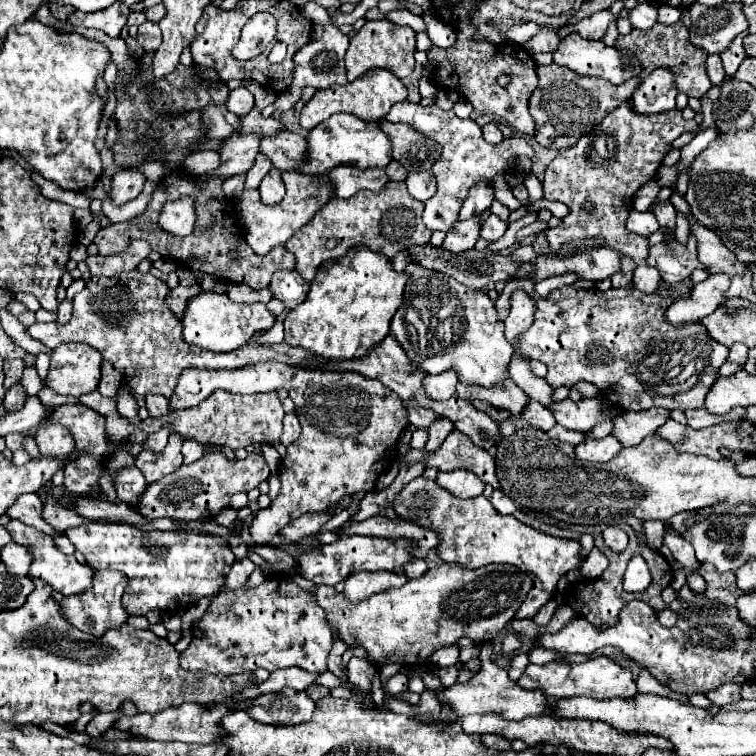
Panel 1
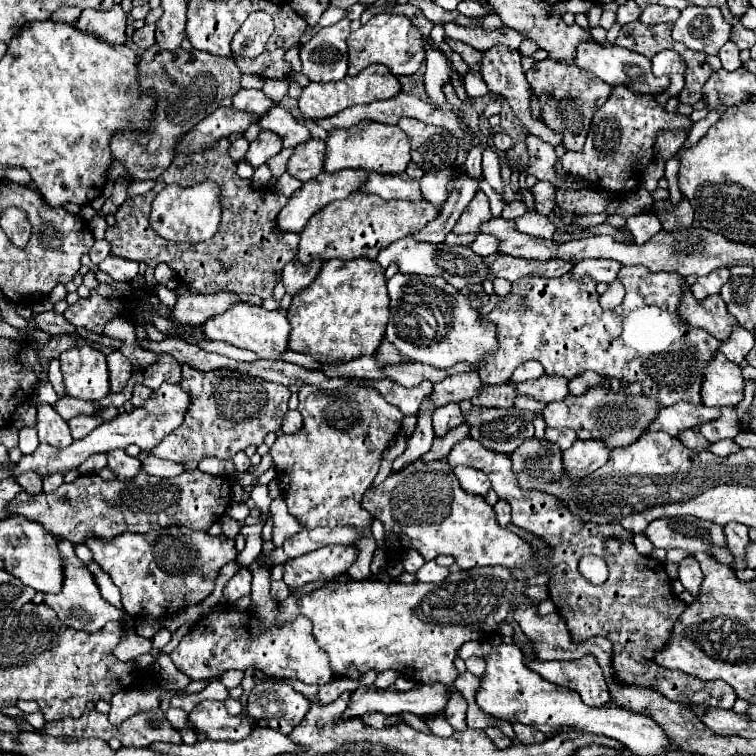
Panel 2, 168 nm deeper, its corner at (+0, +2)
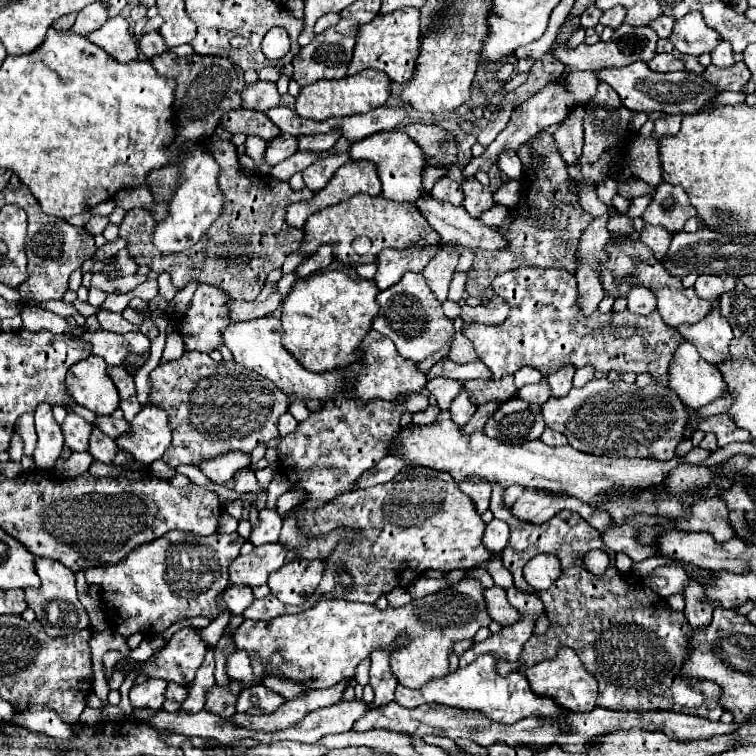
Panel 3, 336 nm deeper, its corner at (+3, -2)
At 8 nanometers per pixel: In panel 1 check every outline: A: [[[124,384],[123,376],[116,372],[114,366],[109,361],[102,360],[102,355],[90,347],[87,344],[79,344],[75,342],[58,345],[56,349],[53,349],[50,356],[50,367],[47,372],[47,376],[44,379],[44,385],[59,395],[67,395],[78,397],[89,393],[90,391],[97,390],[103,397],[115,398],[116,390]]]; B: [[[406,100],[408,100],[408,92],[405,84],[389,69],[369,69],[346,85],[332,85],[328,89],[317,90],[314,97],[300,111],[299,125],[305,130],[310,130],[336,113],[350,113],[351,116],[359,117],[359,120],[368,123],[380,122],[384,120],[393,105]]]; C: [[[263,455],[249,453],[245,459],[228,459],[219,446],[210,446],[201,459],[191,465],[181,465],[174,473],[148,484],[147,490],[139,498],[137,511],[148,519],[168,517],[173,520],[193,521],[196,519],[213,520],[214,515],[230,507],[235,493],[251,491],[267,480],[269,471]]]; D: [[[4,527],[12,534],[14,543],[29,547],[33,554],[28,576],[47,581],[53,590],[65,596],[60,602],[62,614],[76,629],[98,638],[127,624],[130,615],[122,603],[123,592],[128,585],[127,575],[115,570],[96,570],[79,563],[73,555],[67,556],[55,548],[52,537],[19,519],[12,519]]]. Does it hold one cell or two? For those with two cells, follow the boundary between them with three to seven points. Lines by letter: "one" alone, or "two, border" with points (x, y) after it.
A: two, border (102, 360), (100, 375), (96, 389)
B: one
C: one
D: two, border (96, 570), (93, 575), (93, 585), (88, 591), (65, 596)

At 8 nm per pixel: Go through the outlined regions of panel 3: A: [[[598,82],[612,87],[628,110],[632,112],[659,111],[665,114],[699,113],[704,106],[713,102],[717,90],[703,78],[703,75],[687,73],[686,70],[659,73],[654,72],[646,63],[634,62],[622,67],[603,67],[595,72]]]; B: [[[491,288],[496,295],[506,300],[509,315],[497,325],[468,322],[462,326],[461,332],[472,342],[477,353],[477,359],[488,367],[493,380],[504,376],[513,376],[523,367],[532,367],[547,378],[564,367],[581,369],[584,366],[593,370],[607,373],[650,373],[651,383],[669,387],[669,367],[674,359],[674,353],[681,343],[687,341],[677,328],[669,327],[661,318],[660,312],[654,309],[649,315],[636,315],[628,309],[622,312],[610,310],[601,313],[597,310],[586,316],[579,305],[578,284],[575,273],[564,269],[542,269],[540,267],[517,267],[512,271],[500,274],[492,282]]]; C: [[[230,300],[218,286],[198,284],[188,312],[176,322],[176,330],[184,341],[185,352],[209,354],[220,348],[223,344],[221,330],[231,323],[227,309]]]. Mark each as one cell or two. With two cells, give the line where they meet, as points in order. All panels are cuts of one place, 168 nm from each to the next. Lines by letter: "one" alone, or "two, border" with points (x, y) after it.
A: one
B: one
C: one

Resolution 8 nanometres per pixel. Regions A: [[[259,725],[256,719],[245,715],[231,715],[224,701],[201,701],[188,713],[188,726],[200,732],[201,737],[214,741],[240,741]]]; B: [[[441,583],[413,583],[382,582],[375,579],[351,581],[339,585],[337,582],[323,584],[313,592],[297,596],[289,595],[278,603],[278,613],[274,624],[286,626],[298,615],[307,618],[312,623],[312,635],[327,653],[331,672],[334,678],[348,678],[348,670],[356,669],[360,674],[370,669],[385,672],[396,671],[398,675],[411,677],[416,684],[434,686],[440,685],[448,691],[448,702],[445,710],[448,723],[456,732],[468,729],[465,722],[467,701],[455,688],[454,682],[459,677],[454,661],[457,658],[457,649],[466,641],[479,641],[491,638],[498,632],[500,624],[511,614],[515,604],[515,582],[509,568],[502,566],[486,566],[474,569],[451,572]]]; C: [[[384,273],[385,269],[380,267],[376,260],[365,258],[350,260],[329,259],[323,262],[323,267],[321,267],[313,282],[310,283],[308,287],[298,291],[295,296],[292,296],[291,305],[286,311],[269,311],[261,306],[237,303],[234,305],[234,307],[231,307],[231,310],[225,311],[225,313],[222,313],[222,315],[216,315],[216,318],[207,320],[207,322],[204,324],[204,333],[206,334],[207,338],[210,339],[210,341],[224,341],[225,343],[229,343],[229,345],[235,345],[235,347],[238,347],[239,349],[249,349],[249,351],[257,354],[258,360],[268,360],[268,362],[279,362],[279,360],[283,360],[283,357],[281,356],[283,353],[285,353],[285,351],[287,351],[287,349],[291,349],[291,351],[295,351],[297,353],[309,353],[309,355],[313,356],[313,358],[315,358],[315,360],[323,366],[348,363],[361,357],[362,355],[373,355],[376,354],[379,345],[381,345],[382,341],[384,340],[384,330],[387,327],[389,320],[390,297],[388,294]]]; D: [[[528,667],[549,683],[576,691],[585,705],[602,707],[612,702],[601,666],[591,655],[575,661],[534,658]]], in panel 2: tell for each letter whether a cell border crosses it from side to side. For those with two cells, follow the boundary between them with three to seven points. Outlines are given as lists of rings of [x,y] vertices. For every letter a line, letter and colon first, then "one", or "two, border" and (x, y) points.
A: one
B: one
C: two, border (285, 311), (284, 313), (289, 323), (287, 342), (289, 348)
D: one

